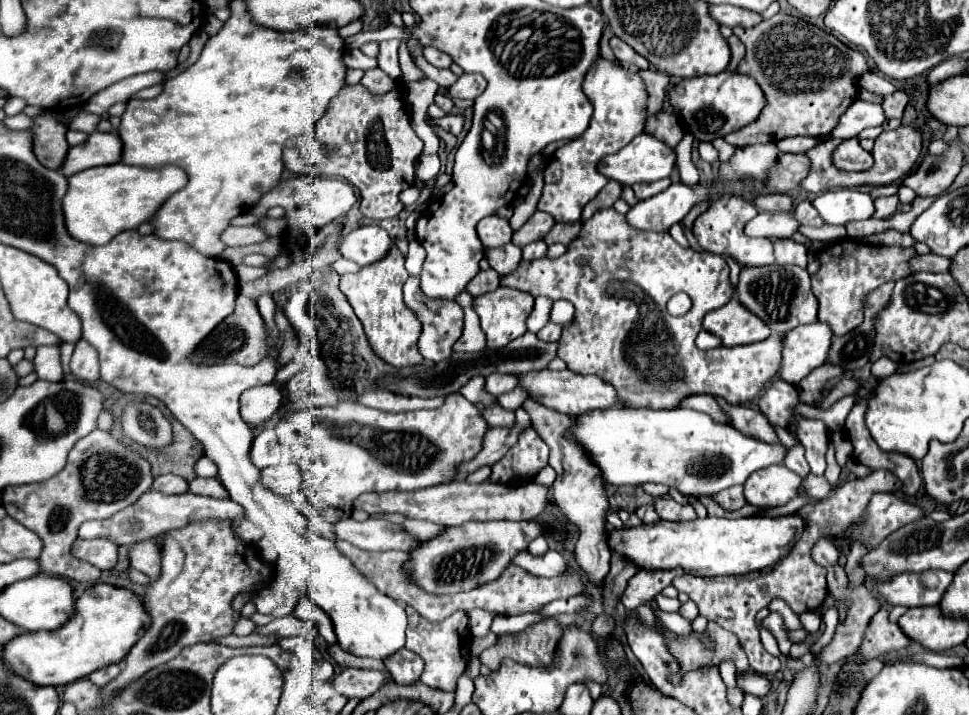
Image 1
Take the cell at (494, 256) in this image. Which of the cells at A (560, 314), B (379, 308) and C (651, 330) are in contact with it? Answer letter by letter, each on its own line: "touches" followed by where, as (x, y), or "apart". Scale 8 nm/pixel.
A: apart
B: apart
C: touches (512, 271)

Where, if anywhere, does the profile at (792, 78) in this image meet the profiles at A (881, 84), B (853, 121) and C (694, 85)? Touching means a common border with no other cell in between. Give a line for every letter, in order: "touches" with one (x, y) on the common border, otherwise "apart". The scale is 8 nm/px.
A: touches (861, 75)
B: touches (840, 116)
C: touches (764, 96)

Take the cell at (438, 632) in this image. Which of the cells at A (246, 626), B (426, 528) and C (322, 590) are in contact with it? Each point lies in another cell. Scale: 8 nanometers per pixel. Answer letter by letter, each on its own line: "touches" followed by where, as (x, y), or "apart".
A: apart
B: apart
C: touches (406, 625)

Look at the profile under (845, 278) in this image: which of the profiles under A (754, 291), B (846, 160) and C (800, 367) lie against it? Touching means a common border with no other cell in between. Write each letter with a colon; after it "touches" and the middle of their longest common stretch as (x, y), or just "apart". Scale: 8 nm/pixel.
A: touches (814, 296)
B: apart
C: touches (828, 326)

